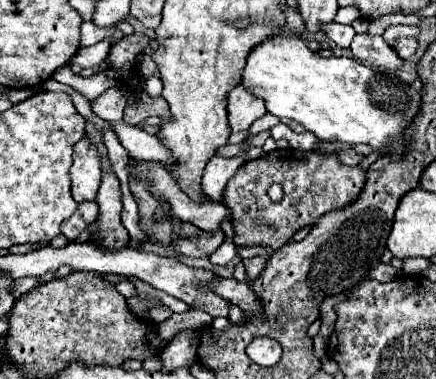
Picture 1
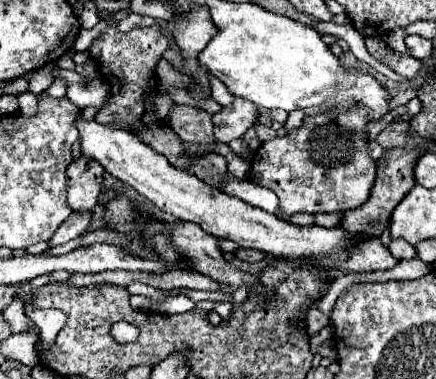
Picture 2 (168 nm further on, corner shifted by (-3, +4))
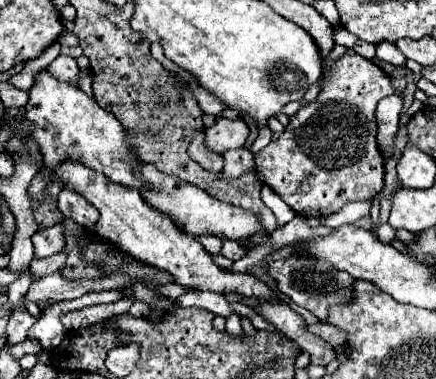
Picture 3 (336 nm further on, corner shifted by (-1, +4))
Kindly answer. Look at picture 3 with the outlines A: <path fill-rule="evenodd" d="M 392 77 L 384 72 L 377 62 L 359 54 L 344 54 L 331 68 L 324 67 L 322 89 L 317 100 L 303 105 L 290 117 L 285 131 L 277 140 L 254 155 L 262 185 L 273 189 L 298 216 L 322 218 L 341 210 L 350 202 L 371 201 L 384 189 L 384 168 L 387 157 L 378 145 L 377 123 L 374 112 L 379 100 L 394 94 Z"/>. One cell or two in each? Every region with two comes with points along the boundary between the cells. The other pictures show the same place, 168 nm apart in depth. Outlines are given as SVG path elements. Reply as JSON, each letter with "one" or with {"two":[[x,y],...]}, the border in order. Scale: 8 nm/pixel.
{"A":"one"}

